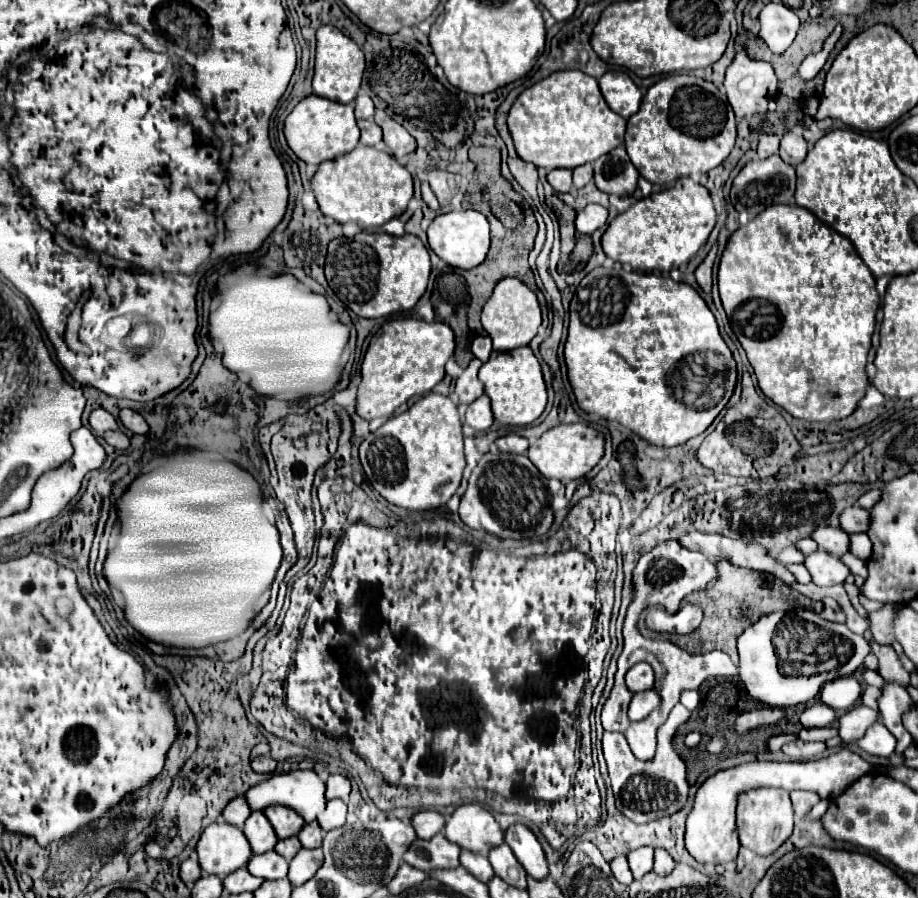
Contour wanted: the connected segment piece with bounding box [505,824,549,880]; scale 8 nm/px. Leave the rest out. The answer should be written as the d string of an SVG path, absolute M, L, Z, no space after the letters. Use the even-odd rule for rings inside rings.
M513 824L505 830L505 842L513 850L515 858L521 862L525 872L537 880L549 874L547 860L537 836L525 824Z

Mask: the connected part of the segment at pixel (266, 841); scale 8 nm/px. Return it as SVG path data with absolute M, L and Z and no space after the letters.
M251 812L251 816L245 820L243 826L243 834L251 844L251 850L255 854L263 854L267 850L273 850L277 844L277 836L275 830L271 828L271 824L267 824L263 812Z

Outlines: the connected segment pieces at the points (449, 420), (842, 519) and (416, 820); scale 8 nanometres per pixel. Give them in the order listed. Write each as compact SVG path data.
M429 392L411 408L395 414L381 428L371 432L359 446L359 458L369 484L387 502L405 510L433 510L447 504L465 468L457 404L449 396Z
M849 506L841 512L839 516L839 524L841 530L845 530L847 534L855 534L855 532L867 532L867 510L863 510L861 506Z
M423 810L423 812L417 812L411 816L411 826L417 834L417 838L423 838L423 840L431 840L431 836L443 832L443 816L435 810Z

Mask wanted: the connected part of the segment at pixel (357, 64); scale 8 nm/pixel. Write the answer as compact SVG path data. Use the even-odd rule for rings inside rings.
M321 26L317 30L315 76L313 76L313 92L315 94L335 100L335 102L341 102L341 104L349 104L357 96L361 78L363 78L363 70L365 70L365 56L351 38L347 38L335 26Z

